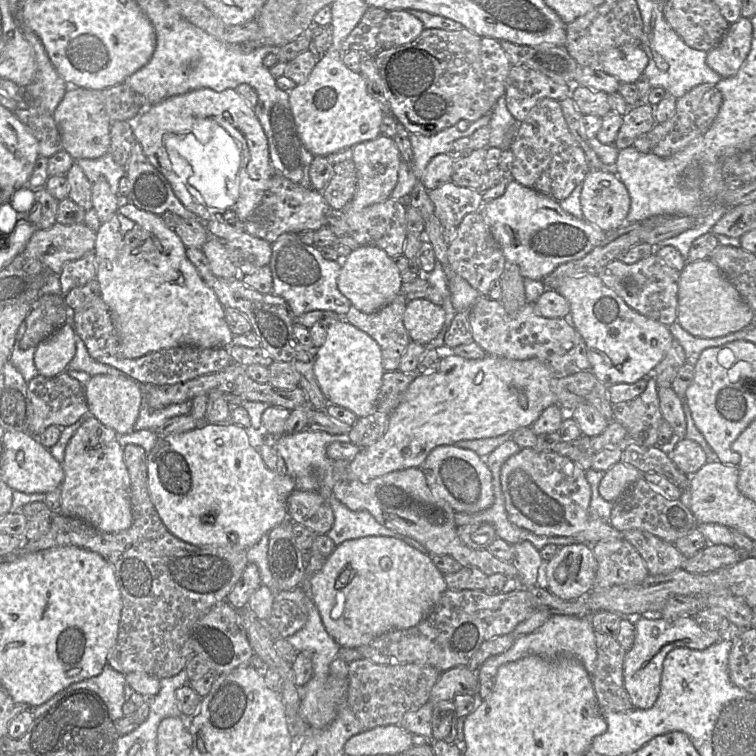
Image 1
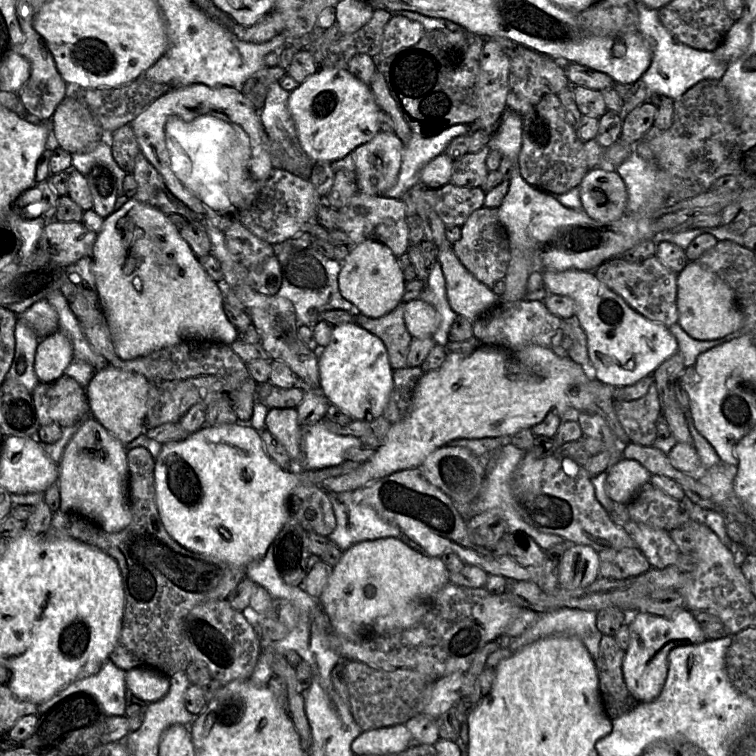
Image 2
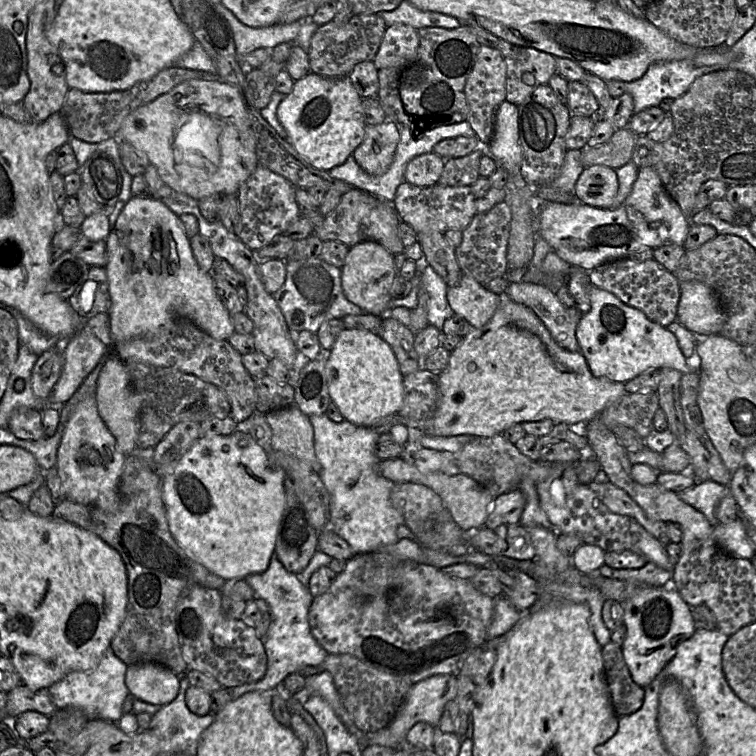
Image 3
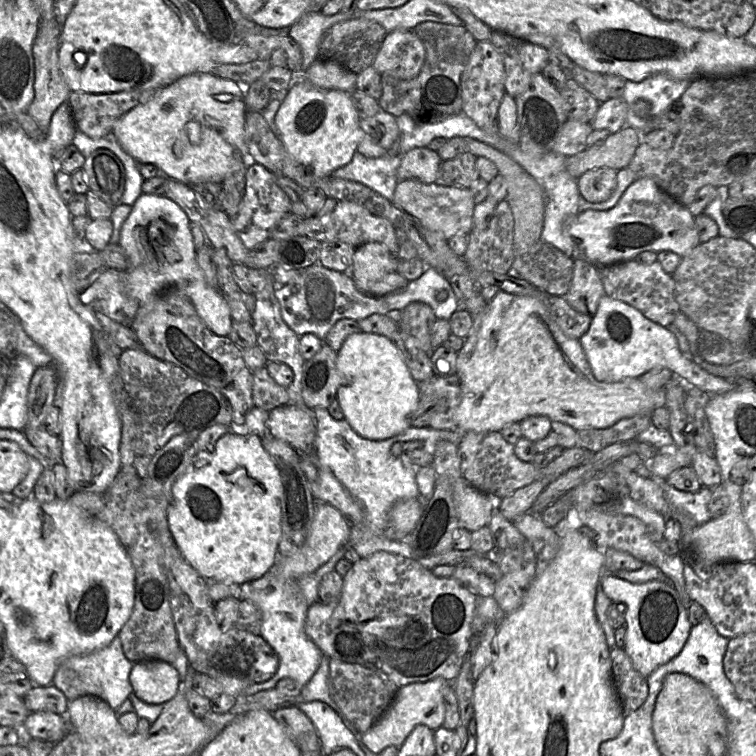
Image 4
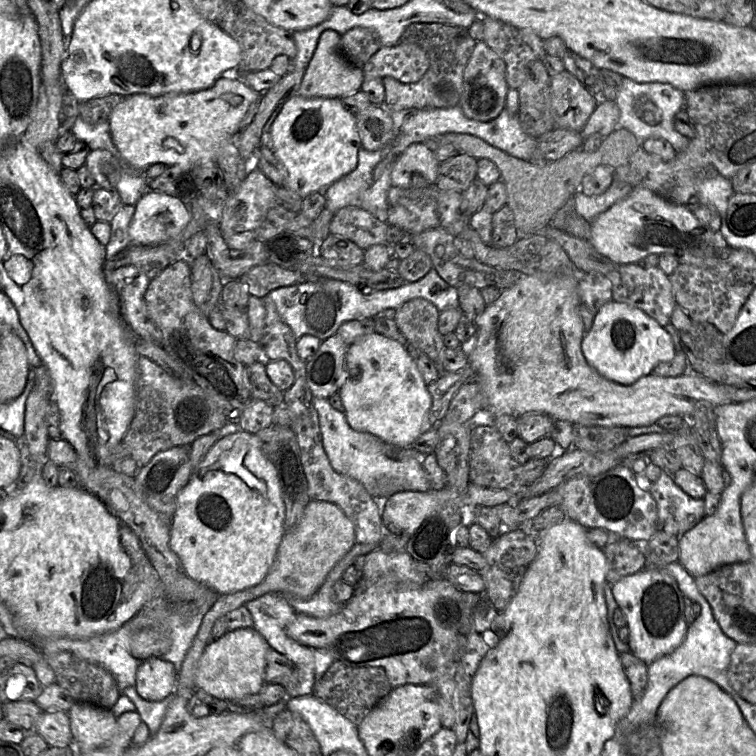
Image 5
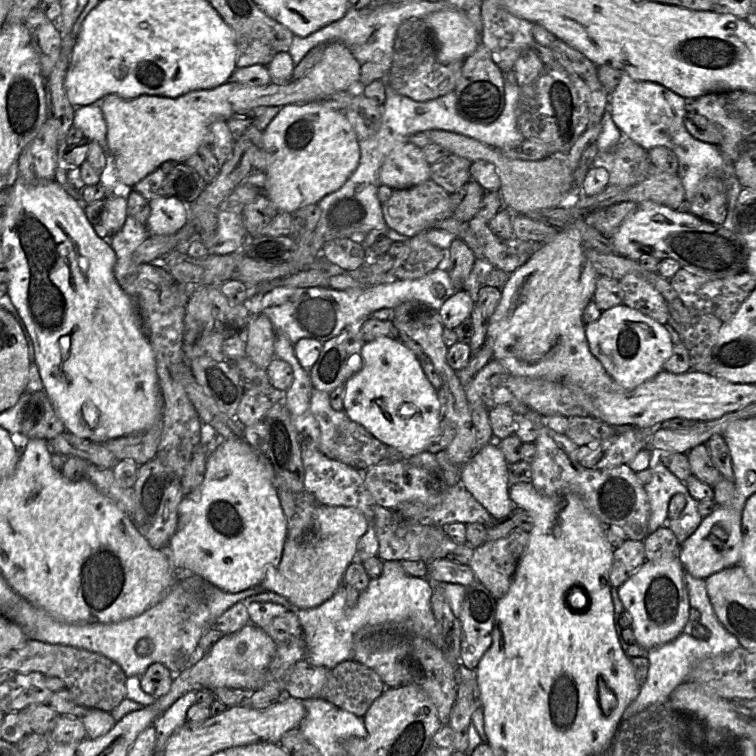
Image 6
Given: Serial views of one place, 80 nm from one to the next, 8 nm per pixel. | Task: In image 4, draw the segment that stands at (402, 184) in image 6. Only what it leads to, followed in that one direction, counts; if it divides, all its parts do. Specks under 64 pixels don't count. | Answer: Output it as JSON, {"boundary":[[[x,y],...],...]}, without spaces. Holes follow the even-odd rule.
{"boundary":[[[426,147],[413,148],[401,160],[397,171],[399,181],[415,179],[425,184],[435,183],[442,160],[438,153]]]}

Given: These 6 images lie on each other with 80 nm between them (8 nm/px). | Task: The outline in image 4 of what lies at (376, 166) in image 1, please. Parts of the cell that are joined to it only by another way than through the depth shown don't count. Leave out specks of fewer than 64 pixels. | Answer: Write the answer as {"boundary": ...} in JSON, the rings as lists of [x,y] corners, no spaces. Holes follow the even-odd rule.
{"boundary":[[[380,110],[375,116],[360,120],[363,138],[357,152],[368,158],[387,154],[399,136],[396,117]]]}

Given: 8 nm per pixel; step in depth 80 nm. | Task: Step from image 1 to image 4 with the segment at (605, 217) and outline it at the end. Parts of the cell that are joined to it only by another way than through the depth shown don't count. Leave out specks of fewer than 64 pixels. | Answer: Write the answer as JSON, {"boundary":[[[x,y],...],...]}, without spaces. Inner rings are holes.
{"boundary":[[[601,167],[586,171],[577,179],[580,196],[591,203],[607,200],[616,188],[616,170]]]}

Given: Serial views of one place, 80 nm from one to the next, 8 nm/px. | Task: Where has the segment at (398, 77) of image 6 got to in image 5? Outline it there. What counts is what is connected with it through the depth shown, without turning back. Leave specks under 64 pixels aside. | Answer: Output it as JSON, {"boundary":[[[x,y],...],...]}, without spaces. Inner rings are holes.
{"boundary":[[[413,23],[406,27],[400,41],[420,46],[429,60],[429,67],[423,77],[416,83],[403,83],[393,77],[382,78],[385,87],[383,107],[391,112],[404,109],[443,109],[459,105],[463,89],[463,73],[477,41],[470,36],[468,29],[444,23]]]}

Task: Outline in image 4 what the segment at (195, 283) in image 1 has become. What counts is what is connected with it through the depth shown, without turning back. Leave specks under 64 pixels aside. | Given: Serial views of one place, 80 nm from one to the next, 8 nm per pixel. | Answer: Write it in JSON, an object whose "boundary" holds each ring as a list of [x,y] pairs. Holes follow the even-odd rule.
{"boundary":[[[142,193],[122,225],[118,245],[127,260],[126,294],[143,306],[170,288],[186,295],[205,325],[218,336],[228,336],[232,327],[226,297],[211,287],[198,266],[193,243],[191,221],[181,207],[165,195]]]}

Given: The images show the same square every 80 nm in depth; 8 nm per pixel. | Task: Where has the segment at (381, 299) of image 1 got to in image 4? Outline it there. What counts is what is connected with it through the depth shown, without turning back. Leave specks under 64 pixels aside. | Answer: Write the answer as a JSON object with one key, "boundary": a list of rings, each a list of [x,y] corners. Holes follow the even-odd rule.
{"boundary":[[[370,242],[355,249],[349,274],[360,291],[370,294],[373,284],[390,272],[391,252],[385,245]]]}

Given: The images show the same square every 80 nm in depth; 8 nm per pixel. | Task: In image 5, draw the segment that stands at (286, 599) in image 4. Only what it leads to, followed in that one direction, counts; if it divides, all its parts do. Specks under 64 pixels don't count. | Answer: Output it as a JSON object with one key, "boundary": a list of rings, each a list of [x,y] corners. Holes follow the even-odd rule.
{"boundary":[[[266,593],[254,600],[248,601],[246,607],[249,609],[254,628],[265,638],[271,648],[285,655],[296,667],[295,678],[278,677],[274,681],[265,684],[282,684],[288,697],[298,697],[313,693],[315,680],[315,663],[313,649],[304,646],[287,635],[287,626],[294,620],[296,612],[281,593]]]}

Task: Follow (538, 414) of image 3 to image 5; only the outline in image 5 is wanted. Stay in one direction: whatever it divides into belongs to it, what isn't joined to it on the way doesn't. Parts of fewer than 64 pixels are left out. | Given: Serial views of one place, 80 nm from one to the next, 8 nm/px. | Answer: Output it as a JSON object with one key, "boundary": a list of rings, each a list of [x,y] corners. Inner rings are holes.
{"boundary":[[[574,272],[552,277],[520,275],[512,287],[501,290],[499,298],[486,306],[476,320],[476,334],[468,346],[468,364],[483,381],[483,390],[488,399],[484,419],[503,414],[518,418],[528,412],[541,412],[571,424],[630,428],[656,424],[660,418],[668,415],[690,415],[700,400],[720,406],[755,398],[754,390],[716,383],[699,374],[682,374],[677,377],[650,374],[632,385],[621,385],[604,378],[587,362],[582,352],[584,328],[579,316],[581,304],[578,272]]]}

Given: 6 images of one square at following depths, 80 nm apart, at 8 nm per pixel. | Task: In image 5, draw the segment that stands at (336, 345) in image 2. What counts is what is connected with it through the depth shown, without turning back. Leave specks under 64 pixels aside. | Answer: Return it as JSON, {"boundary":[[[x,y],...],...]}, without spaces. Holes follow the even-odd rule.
{"boundary":[[[372,333],[353,342],[346,353],[347,374],[338,391],[349,426],[400,447],[409,447],[433,426],[429,422],[432,397],[405,346]]]}

